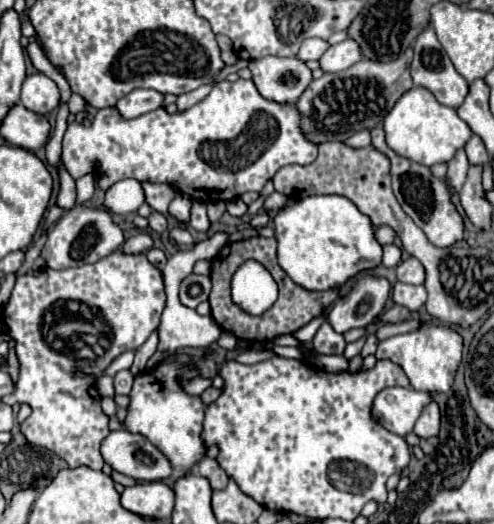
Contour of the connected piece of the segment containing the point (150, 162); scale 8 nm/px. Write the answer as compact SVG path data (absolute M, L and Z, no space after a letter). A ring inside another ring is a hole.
M236 80L236 82L218 82L212 92L192 108L176 114L168 114L164 108L148 112L138 118L122 118L116 106L102 108L96 112L94 122L90 126L82 126L78 122L68 124L62 144L62 164L70 172L72 178L80 178L88 172L98 174L98 186L108 190L116 180L136 178L138 182L152 184L170 184L182 194L188 194L194 200L210 202L210 200L232 200L250 190L262 190L264 184L274 178L274 174L288 164L310 164L314 162L318 150L314 142L304 138L300 130L300 112L294 104L278 104L264 98L252 80ZM94 162L100 162L100 170L96 170Z

